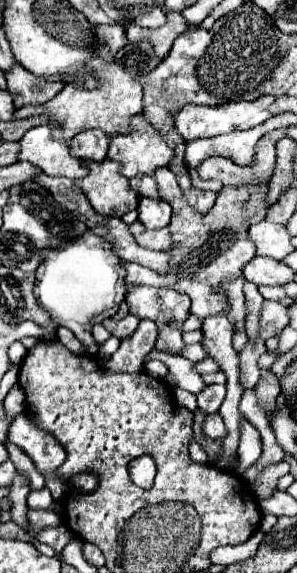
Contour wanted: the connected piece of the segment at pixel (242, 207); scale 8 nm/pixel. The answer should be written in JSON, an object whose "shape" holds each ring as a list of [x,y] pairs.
{"shape":[[[157,169],[155,181],[159,185],[159,195],[173,207],[169,229],[177,245],[171,249],[173,253],[171,271],[165,275],[145,273],[145,267],[139,267],[135,263],[125,263],[127,283],[171,287],[175,291],[187,293],[191,297],[191,315],[199,317],[201,321],[207,319],[211,313],[223,313],[225,299],[215,297],[215,289],[211,289],[211,285],[223,281],[223,277],[235,277],[235,273],[241,273],[243,265],[255,257],[255,245],[251,245],[247,229],[251,227],[251,223],[263,221],[271,207],[267,203],[269,181],[261,185],[233,185],[233,187],[225,185],[219,191],[219,197],[211,207],[211,211],[205,215],[195,211],[187,203],[175,175],[169,169]]]}

